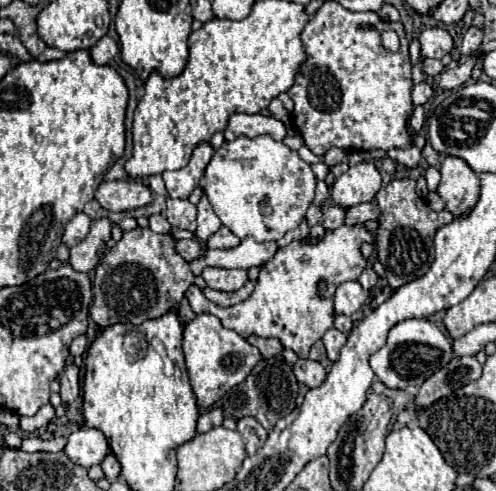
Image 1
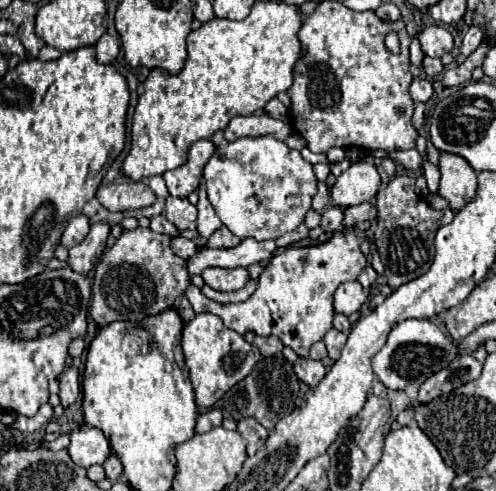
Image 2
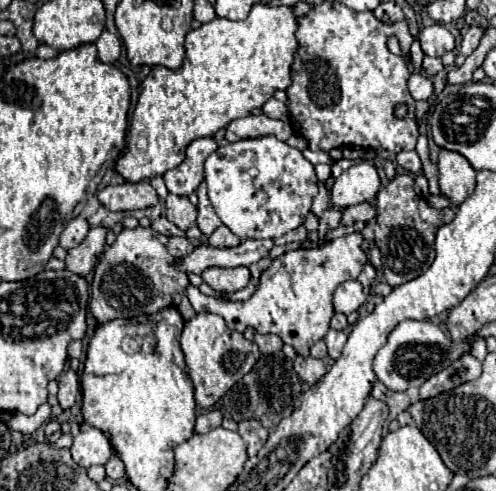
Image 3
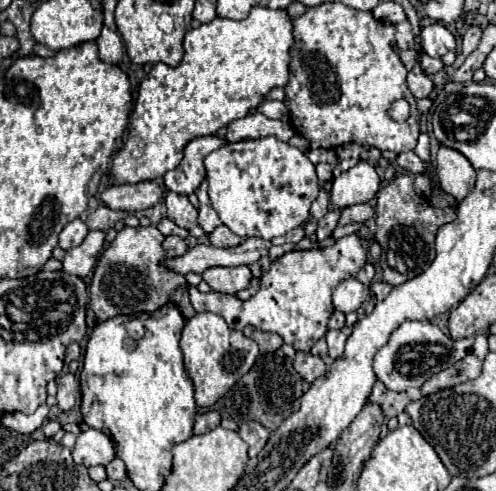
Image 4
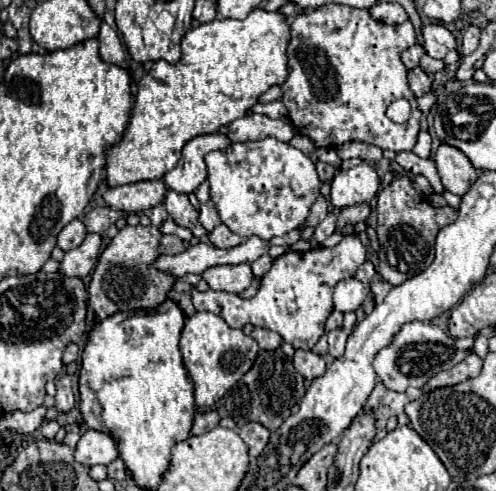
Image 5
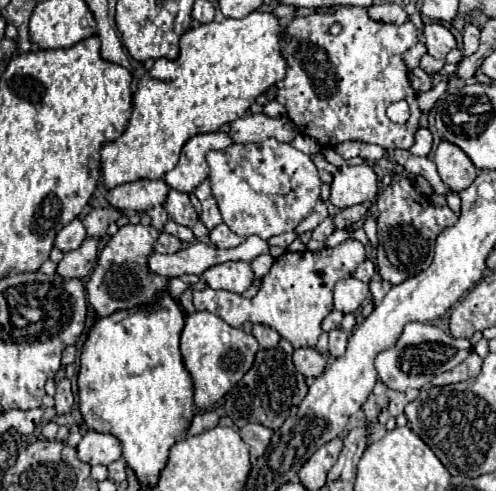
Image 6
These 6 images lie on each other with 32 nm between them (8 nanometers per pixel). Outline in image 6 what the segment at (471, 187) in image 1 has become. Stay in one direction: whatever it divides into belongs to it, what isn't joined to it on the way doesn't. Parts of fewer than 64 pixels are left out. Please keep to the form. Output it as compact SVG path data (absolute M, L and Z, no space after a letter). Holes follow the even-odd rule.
M442 140L438 144L434 152L434 164L442 182L446 182L454 192L468 188L478 176L478 170L466 152L462 148L456 148L456 144L448 144L448 140Z

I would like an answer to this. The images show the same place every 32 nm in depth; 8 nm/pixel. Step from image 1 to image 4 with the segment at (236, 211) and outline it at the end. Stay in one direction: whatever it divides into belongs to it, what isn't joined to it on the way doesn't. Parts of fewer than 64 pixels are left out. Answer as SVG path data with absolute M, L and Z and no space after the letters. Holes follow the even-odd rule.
M274 136L242 140L210 152L204 160L210 200L220 220L238 236L272 240L302 226L308 220L310 204L320 192L314 164L298 148Z

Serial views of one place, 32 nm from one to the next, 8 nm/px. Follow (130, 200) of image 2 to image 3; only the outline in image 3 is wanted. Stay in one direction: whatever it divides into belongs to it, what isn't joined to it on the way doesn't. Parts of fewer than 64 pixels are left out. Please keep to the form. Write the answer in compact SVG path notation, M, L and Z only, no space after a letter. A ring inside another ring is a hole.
M150 182L110 184L98 192L98 200L108 210L142 210L158 202L158 192Z

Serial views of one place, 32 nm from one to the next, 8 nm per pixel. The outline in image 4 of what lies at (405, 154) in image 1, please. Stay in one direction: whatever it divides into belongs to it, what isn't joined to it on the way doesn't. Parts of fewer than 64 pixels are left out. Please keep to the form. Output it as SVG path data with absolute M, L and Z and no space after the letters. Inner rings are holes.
M402 152L396 156L398 166L402 166L404 170L412 172L412 174L424 174L428 170L428 164L422 162L414 152Z

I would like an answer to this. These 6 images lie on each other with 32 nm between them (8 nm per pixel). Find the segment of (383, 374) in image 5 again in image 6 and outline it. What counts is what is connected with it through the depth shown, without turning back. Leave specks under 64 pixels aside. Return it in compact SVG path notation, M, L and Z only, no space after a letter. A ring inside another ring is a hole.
M410 322L410 324L406 324L396 346L380 352L376 356L376 370L378 370L380 380L392 390L398 390L398 392L404 392L406 388L418 388L420 390L426 384L430 384L430 380L436 374L452 370L454 366L464 362L466 356L470 354L470 350L472 350L470 340L464 340L464 338L458 340L434 324Z

